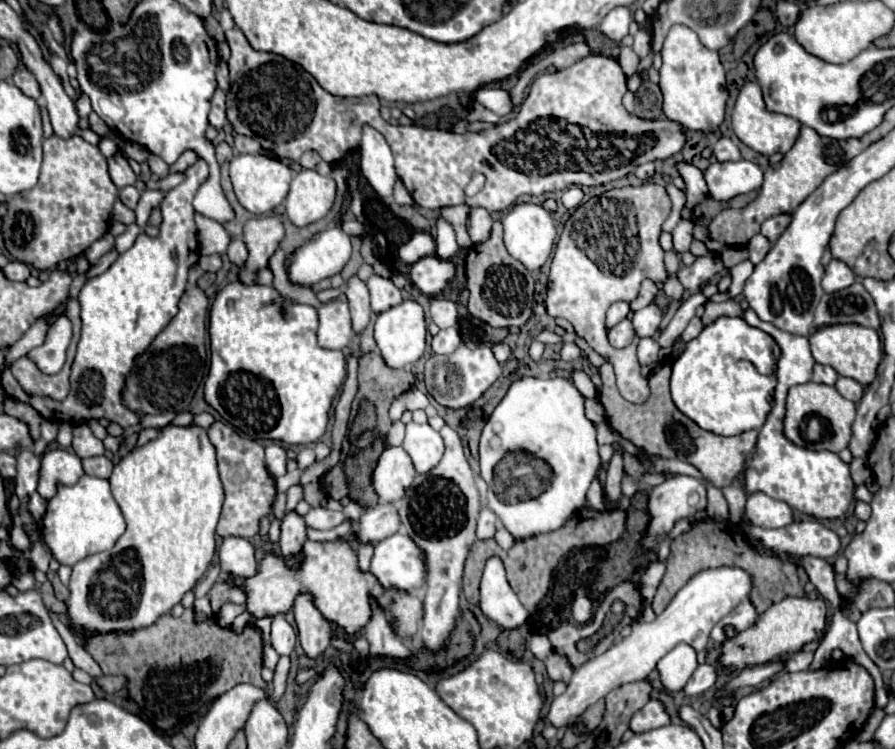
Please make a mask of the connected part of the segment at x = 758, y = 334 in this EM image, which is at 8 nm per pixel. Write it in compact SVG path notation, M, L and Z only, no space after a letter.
M720 317L692 339L672 365L672 401L698 427L716 435L740 435L750 429L760 429L774 405L776 361L780 357L778 343L764 331L750 327L742 317Z

